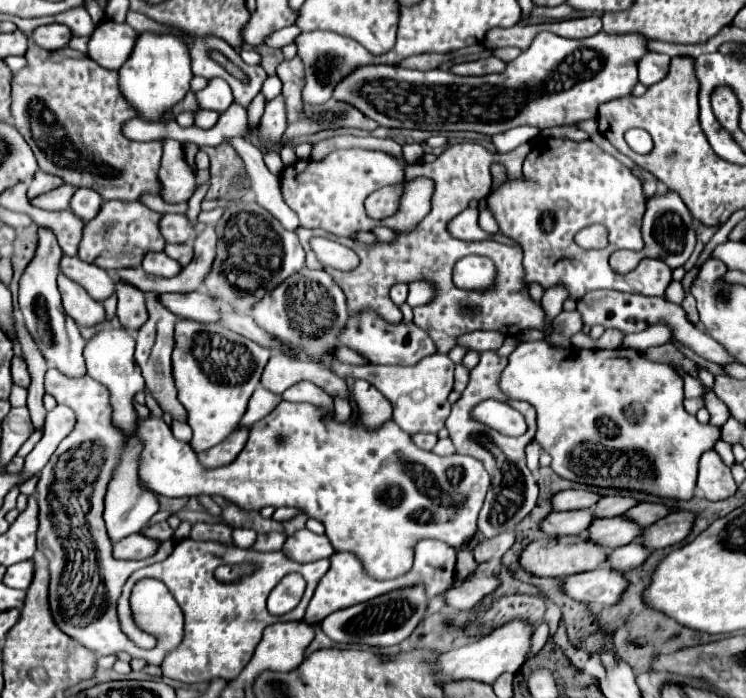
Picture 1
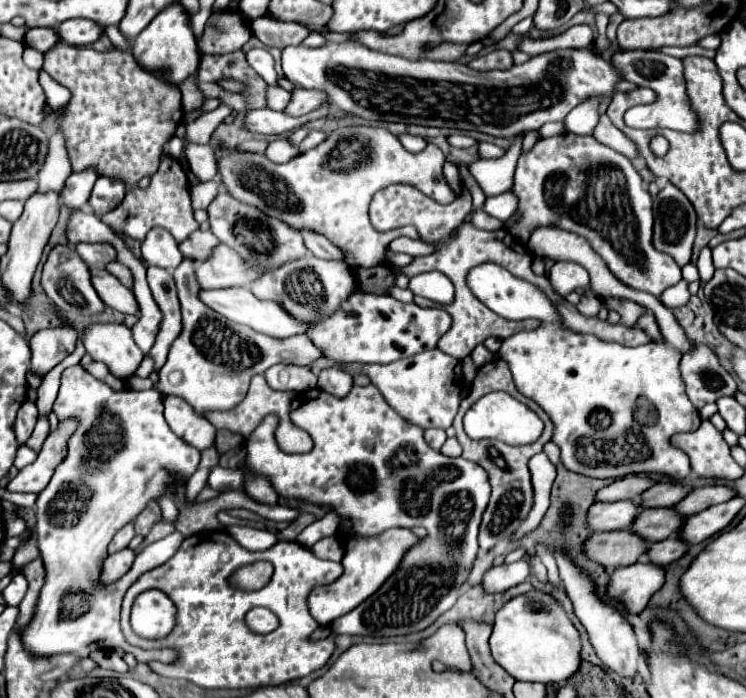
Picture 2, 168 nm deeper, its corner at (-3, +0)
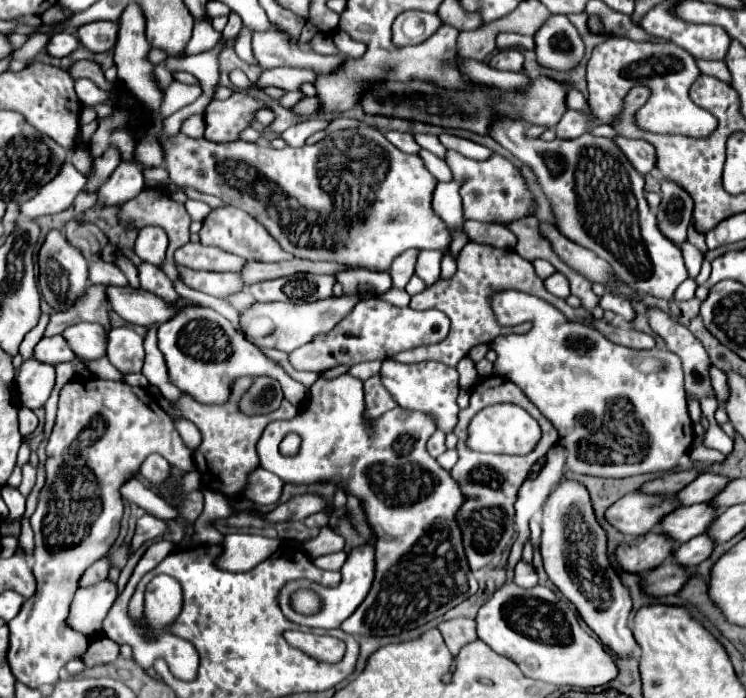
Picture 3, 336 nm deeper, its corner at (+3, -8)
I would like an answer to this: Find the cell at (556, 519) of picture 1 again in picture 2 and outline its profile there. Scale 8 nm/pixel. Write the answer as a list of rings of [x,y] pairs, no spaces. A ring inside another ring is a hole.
[[[614,501],[614,503],[594,503],[586,513],[590,531],[614,531],[628,529],[638,515],[636,501]]]

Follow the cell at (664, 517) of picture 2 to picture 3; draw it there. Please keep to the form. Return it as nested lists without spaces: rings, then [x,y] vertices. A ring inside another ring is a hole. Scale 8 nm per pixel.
[[[696,503],[690,507],[680,507],[668,517],[662,519],[664,533],[670,535],[676,545],[690,541],[708,531],[712,521],[716,519],[718,509],[712,503]]]

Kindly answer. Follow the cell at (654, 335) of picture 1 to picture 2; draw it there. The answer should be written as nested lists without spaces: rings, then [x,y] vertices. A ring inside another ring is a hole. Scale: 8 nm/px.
[[[680,281],[676,283],[674,287],[670,287],[668,291],[664,291],[660,295],[660,301],[668,307],[668,309],[676,309],[676,305],[686,305],[690,299],[690,293],[688,293],[688,283],[686,281]]]

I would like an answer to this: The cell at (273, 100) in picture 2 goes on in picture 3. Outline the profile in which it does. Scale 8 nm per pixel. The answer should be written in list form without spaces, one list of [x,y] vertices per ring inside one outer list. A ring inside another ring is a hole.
[[[306,97],[304,101],[300,101],[296,107],[294,107],[296,113],[302,113],[302,115],[314,115],[314,113],[320,113],[320,99],[318,97]]]

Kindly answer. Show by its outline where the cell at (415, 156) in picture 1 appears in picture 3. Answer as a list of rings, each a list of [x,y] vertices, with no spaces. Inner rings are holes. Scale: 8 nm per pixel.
[[[386,131],[384,137],[386,137],[394,147],[398,147],[398,149],[404,151],[404,153],[418,153],[418,151],[420,151],[418,143],[412,139],[410,133],[402,133],[402,131]]]

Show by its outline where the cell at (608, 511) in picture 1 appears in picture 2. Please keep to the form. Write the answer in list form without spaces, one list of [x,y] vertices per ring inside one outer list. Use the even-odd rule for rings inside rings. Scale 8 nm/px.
[[[658,483],[658,485],[652,485],[652,489],[646,489],[640,495],[640,505],[644,505],[644,509],[650,509],[650,507],[672,507],[680,499],[684,499],[684,495],[688,491],[690,489],[680,485],[680,483]]]

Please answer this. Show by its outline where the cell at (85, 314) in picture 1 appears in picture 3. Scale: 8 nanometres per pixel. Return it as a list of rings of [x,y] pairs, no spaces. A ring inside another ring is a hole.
[[[58,229],[48,231],[48,235],[38,251],[38,267],[40,267],[40,277],[38,277],[40,293],[56,311],[72,307],[74,301],[88,287],[88,261],[82,257],[82,251],[72,247],[66,241],[64,233]]]

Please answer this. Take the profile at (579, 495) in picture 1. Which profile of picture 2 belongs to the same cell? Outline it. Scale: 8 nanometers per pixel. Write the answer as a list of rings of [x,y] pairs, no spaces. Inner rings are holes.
[[[632,475],[632,477],[622,477],[622,479],[616,479],[612,485],[608,487],[602,487],[594,499],[596,501],[622,501],[622,499],[638,499],[642,491],[646,491],[648,487],[652,487],[654,483],[644,477],[644,475]]]

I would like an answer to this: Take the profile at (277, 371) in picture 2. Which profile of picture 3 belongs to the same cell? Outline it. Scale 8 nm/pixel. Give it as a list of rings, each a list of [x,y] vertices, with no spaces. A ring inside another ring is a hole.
[[[254,377],[252,387],[242,395],[240,399],[240,411],[246,415],[258,415],[258,413],[270,413],[278,409],[278,403],[282,401],[282,391],[278,381],[272,377]]]

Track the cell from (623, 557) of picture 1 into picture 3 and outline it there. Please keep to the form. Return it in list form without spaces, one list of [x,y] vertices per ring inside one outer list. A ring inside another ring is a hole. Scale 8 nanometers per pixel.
[[[698,535],[694,539],[690,539],[688,543],[682,543],[680,547],[674,549],[674,559],[682,565],[682,567],[696,567],[700,565],[704,559],[708,559],[714,551],[714,539],[704,535]]]

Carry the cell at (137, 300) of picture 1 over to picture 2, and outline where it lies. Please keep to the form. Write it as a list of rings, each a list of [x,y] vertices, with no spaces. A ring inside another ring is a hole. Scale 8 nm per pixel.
[[[112,261],[112,263],[108,263],[106,265],[106,269],[120,281],[120,283],[124,283],[124,285],[128,285],[128,289],[132,289],[134,287],[134,277],[132,277],[132,271],[126,267],[126,265],[122,265],[122,263],[118,263],[118,261]]]

